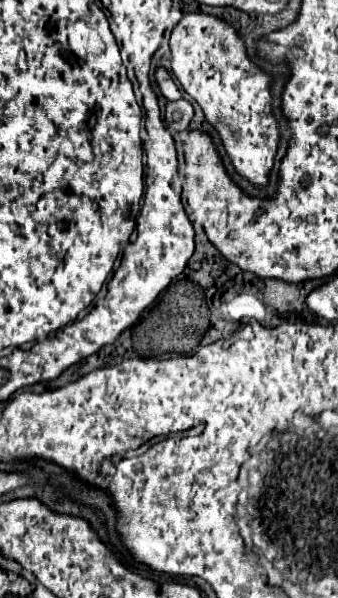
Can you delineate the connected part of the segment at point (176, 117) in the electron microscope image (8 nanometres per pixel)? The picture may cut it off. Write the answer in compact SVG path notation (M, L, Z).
M185 99L167 103L165 123L167 123L169 129L173 129L173 131L185 131L189 127L191 119L193 119L193 107Z

